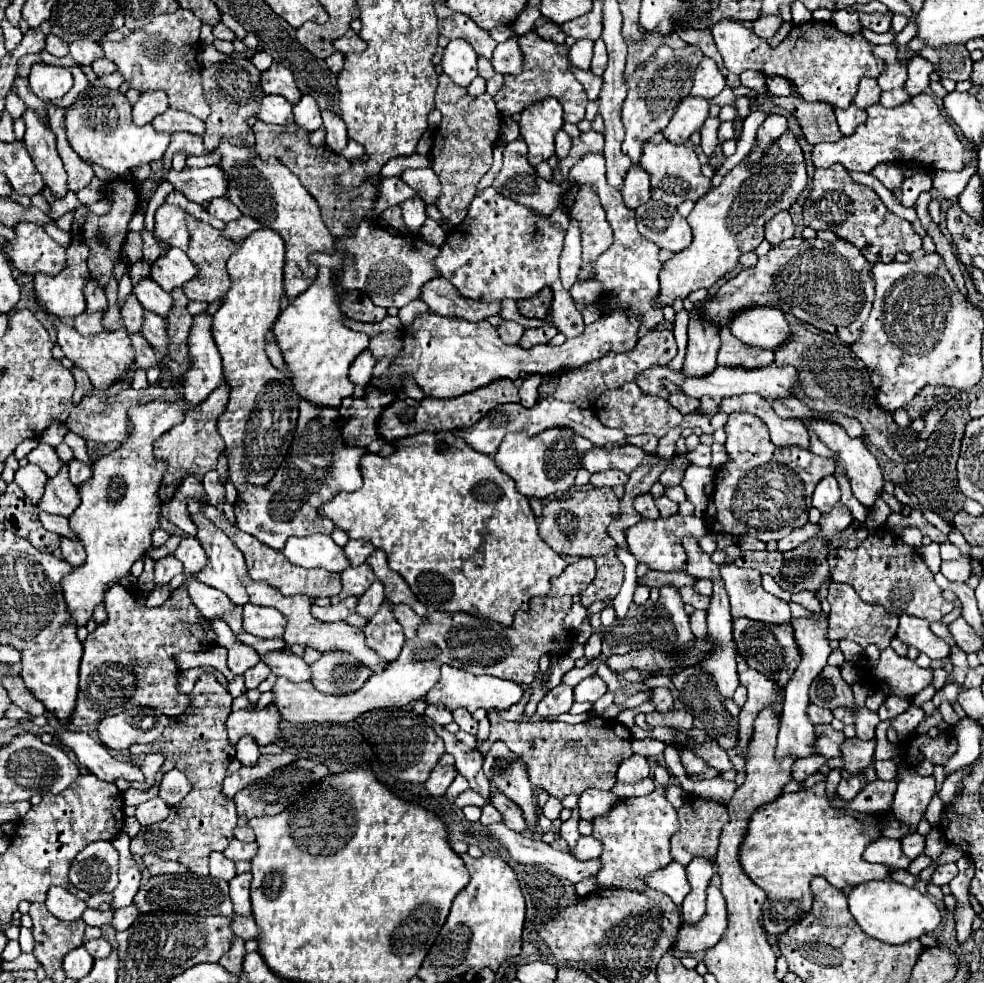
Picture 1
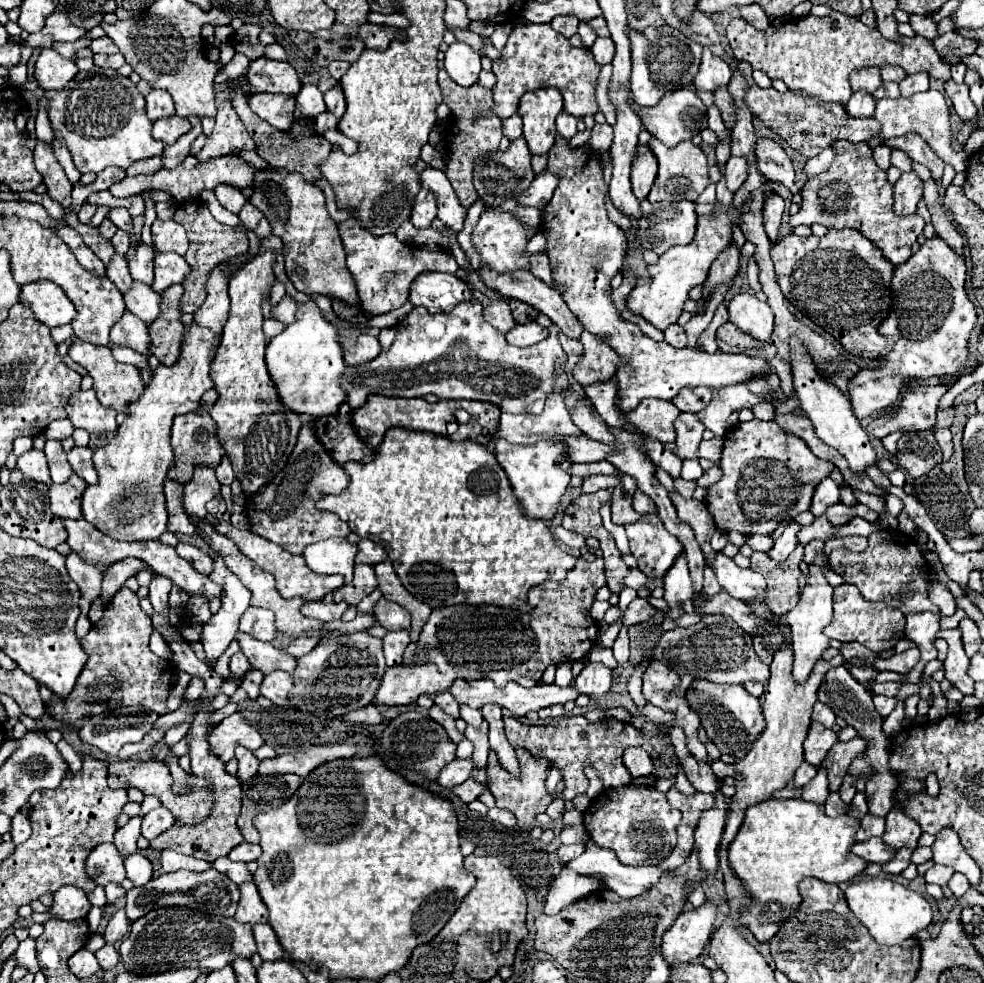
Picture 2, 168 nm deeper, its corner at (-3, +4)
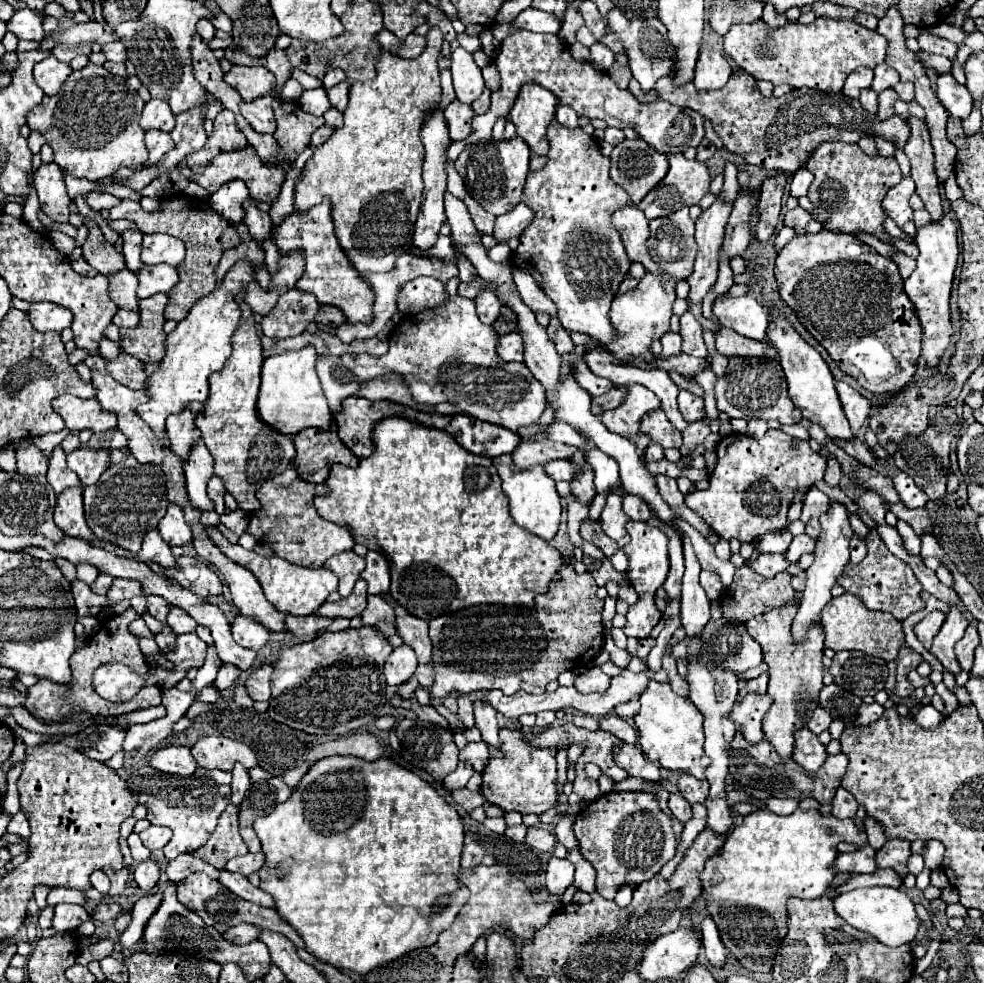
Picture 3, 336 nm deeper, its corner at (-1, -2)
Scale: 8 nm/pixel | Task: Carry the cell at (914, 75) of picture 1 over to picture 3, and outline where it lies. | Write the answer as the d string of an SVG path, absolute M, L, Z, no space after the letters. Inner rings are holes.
M897 82L893 86L893 90L899 94L901 100L905 100L905 102L911 102L913 100L913 84L911 82Z

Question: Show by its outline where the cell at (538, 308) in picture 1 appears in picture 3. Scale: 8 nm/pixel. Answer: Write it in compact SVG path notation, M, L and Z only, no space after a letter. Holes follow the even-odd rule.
M507 306L501 308L501 318L497 318L497 322L493 322L493 328L497 330L499 336L507 334L507 332L513 332L517 328L517 318L515 318L515 312Z

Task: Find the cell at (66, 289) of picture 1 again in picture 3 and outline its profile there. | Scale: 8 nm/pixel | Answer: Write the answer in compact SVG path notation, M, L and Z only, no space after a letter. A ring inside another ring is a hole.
M13 298L13 308L25 312L33 324L35 330L39 332L61 332L65 328L71 326L71 314L67 308L57 306L57 304L49 304L49 302L25 302L25 300L17 300Z

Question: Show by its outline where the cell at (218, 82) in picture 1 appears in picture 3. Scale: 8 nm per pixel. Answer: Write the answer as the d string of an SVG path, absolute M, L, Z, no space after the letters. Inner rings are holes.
M221 110L219 116L213 120L213 132L207 138L205 146L193 154L189 154L181 166L187 166L189 170L193 170L193 174L201 174L201 170L205 170L205 166L221 152L229 152L229 150L241 150L245 148L247 140L243 136L243 132L237 128L235 124L235 116L231 110Z

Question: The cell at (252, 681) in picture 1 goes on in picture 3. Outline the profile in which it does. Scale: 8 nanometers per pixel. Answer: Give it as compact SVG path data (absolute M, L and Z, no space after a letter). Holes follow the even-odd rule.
M237 686L237 688L235 688L235 696L233 696L233 700L235 700L237 706L243 706L243 708L251 708L251 706L253 706L253 700L249 698L245 686Z

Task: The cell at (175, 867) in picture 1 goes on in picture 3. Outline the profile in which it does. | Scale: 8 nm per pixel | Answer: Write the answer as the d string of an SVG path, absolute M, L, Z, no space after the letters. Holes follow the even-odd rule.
M181 854L175 860L169 860L169 866L167 866L165 872L167 872L169 880L175 882L175 884L181 882L183 878L187 878L193 872L205 872L215 880L219 878L219 870L215 866L211 866L209 862L203 862L201 858L197 858L193 854Z

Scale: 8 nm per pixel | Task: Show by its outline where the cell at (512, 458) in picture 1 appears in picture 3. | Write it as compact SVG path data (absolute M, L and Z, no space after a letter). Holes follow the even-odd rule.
M509 454L493 458L493 464L503 480L503 490L509 498L509 512L511 512L513 520L521 528L551 542L553 536L557 534L559 518L561 518L561 502L559 502L559 494L555 490L555 482L545 474L545 470L541 466L533 466L529 470L517 470L513 466L513 460Z

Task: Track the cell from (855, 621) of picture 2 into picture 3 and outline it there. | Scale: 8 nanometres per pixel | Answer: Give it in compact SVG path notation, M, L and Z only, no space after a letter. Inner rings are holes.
M841 594L833 598L825 610L821 612L821 624L825 628L825 646L839 652L839 650L859 650L869 656L877 656L883 660L895 660L899 646L905 642L903 626L897 618L887 612L871 612L865 608L859 596L855 594Z

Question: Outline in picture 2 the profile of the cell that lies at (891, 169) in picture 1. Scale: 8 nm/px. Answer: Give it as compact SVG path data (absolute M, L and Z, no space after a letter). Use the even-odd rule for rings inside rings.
M881 144L881 146L879 146L879 148L875 148L875 152L873 152L873 160L877 162L877 166L879 166L879 168L889 170L889 166L891 166L891 148Z

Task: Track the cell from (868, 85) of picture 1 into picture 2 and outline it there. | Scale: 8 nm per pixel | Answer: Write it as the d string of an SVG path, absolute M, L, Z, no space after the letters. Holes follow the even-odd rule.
M865 68L859 72L851 74L851 88L853 92L865 90L869 94L875 94L875 90L881 86L881 76L879 76L879 68Z

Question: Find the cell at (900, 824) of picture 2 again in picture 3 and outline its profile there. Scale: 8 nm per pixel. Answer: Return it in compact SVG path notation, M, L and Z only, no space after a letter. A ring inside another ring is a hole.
M887 840L887 844L877 852L877 868L891 868L901 878L907 876L907 858L911 856L909 842L905 840Z

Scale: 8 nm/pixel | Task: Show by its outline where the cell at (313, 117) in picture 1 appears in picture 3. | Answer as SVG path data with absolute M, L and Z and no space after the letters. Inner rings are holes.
M317 88L317 90L305 90L303 96L299 98L299 106L307 112L307 114L313 114L313 116L323 116L331 104L329 104L329 98L327 98L327 92L323 88Z

